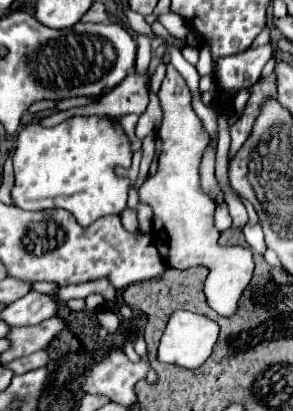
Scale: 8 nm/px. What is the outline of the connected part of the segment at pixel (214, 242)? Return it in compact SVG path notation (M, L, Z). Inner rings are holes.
M167 65L167 75L157 93L163 109L163 121L157 131L157 151L151 163L151 171L147 181L138 190L139 201L149 203L153 207L153 231L155 247L159 257L167 267L173 269L189 269L197 265L209 267L215 257L219 257L219 247L231 247L231 251L250 251L241 246L219 245L219 231L213 223L215 201L201 187L201 159L205 149L211 143L207 129L191 107L191 93L183 77L175 71L173 65Z

